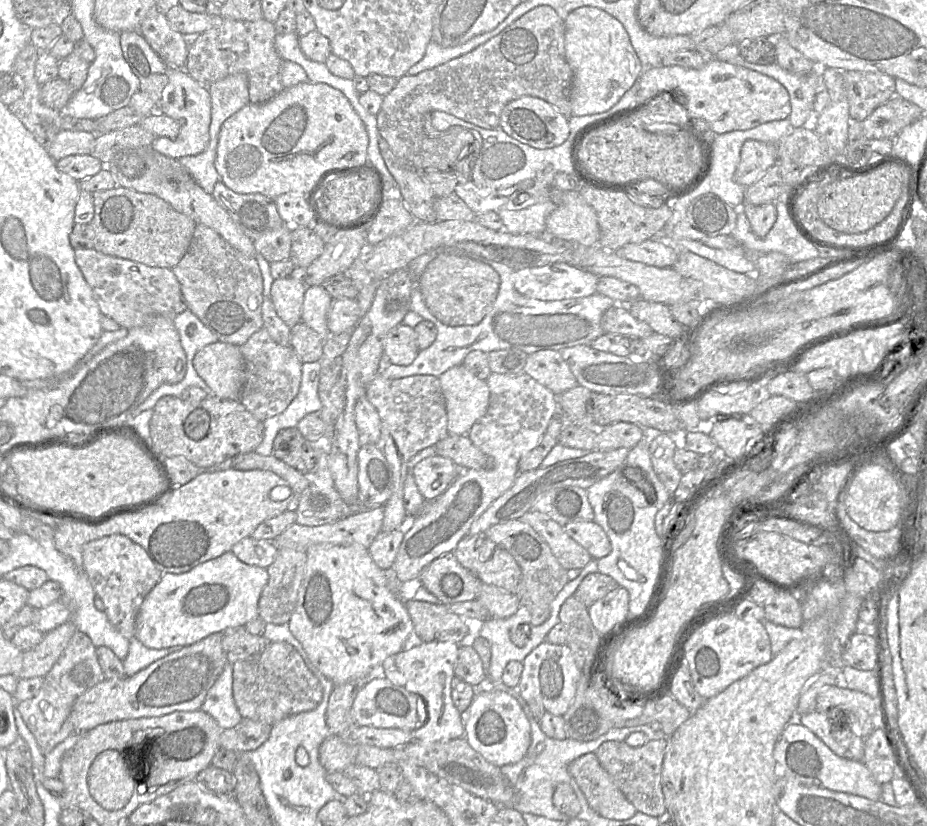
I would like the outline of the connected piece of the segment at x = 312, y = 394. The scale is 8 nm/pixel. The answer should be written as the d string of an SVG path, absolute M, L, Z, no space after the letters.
M319 361L302 363L300 387L295 398L283 412L263 421L263 439L255 450L258 454L272 455L273 441L280 430L295 428L304 416L321 409L318 396L320 370Z

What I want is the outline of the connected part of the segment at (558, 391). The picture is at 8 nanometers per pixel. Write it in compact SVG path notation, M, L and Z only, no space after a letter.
M541 350L529 354L524 372L557 397L579 385L569 365L557 350Z

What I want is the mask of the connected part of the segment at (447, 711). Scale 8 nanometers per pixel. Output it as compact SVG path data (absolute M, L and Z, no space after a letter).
M415 640L399 653L386 658L376 668L377 676L383 675L393 684L404 687L425 701L426 721L420 728L412 731L411 742L434 743L464 736L463 714L458 711L451 696L459 648L460 644L450 641L423 642Z

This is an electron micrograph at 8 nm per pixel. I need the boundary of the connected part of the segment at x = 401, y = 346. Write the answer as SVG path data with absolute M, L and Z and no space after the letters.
M400 323L388 332L384 343L384 355L389 358L389 364L409 365L418 352L414 328Z

